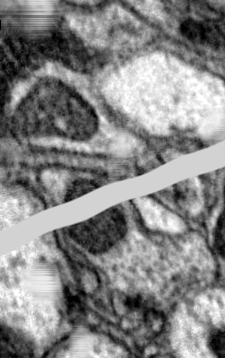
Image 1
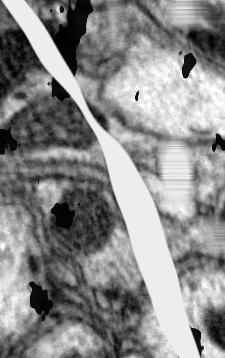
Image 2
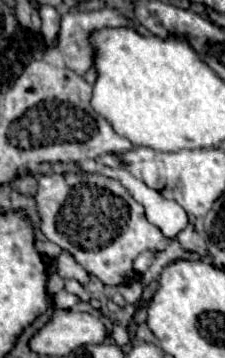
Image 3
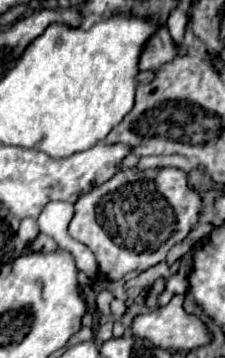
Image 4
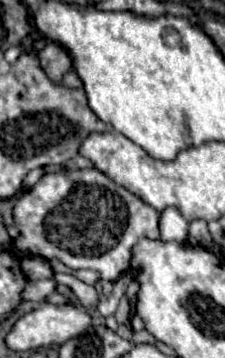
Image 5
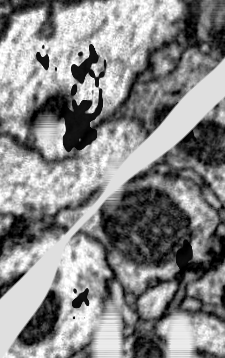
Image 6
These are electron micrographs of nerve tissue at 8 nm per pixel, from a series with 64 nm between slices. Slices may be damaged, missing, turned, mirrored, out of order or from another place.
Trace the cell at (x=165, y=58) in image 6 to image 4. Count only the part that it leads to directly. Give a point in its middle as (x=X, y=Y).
(x=160, y=49)

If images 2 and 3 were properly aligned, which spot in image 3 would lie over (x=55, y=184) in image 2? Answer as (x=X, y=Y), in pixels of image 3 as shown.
(x=61, y=181)

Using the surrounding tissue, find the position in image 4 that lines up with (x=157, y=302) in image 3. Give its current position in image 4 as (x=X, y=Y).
(x=67, y=300)

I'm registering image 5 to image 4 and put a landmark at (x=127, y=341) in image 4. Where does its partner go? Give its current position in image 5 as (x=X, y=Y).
(x=103, y=338)

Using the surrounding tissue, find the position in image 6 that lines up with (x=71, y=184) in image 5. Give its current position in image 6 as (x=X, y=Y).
(x=164, y=189)

